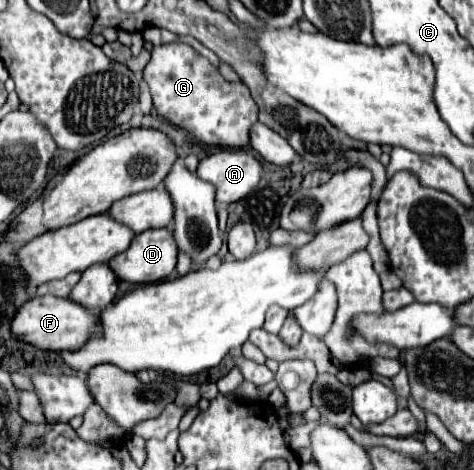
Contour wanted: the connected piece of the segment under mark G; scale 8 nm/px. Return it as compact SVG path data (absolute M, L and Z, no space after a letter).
M168 43L152 47L152 59L144 67L144 79L150 87L158 115L194 133L208 145L248 145L250 125L258 119L258 107L250 97L248 87L244 83L228 83L210 61L200 57L190 45Z

